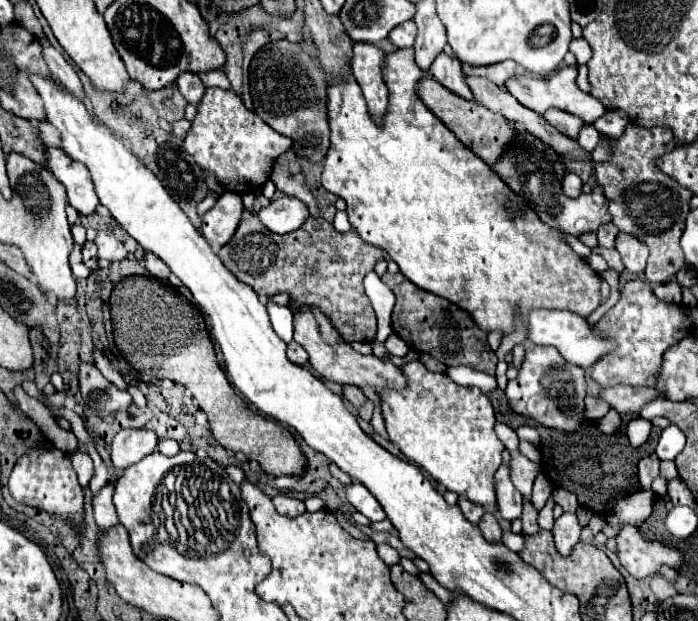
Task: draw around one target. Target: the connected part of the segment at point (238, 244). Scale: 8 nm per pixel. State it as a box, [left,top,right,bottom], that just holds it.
[218,214,386,342]

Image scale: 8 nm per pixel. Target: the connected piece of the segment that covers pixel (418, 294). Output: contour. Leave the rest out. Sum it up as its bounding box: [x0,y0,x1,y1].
[382,272,498,374]

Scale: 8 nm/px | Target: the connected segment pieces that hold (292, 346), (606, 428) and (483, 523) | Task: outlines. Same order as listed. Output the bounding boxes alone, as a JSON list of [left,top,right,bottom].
[[288,342,308,366],[596,412,622,434],[478,512,502,542]]

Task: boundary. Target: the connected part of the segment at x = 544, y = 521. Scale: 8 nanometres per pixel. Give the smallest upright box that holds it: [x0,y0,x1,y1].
[538,498,554,530]

